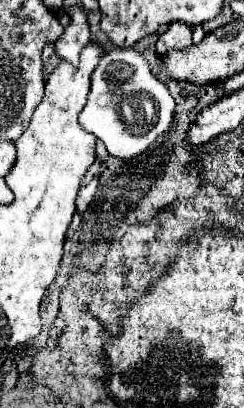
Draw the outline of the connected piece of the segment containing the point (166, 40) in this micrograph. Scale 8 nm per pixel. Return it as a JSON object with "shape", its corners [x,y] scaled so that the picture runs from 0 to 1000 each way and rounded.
{"shape":[[[697,56],[689,76],[656,86],[648,105],[639,105],[639,125],[648,135],[680,135],[705,120],[754,120],[787,110],[787,76],[779,66],[762,66],[754,56]]]}

